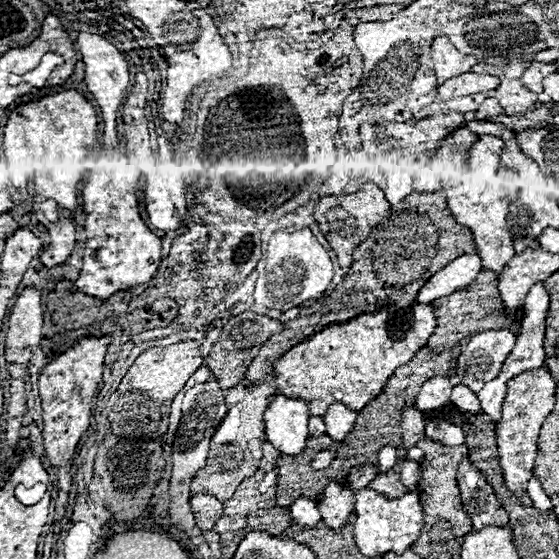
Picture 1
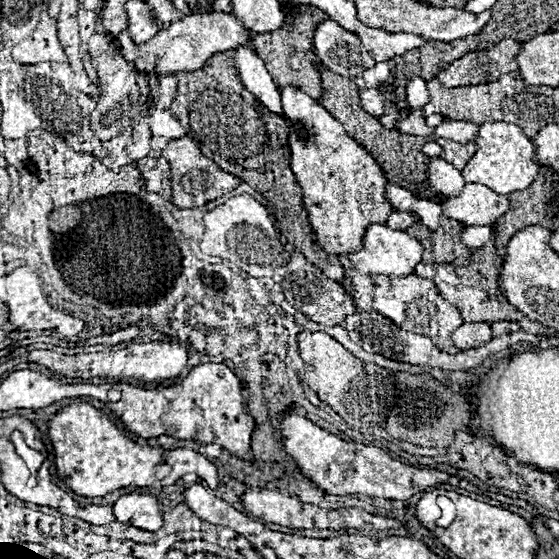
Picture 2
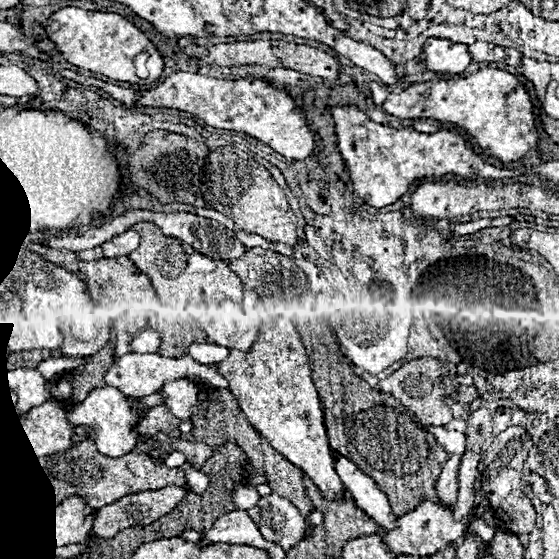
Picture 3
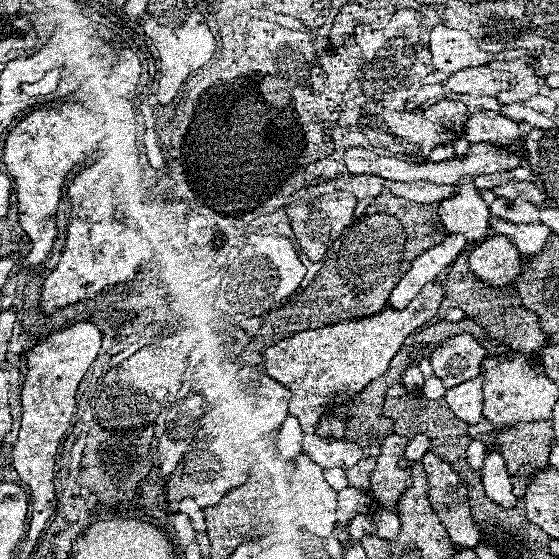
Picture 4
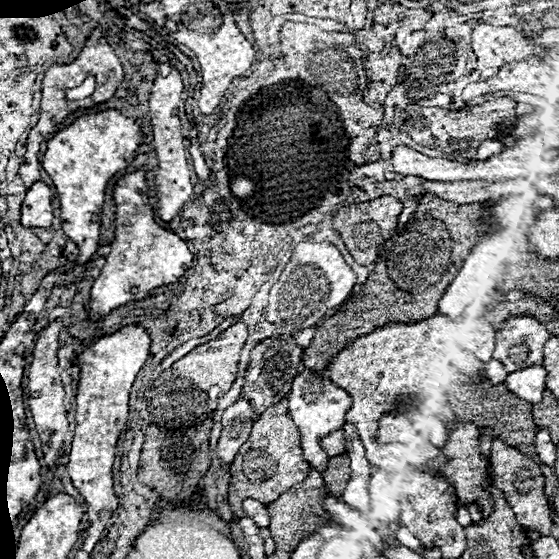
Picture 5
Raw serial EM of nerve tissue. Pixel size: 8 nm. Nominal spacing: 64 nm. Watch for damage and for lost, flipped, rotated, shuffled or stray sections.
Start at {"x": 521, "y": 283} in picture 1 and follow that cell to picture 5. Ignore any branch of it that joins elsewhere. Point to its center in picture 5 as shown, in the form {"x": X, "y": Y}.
{"x": 550, "y": 238}

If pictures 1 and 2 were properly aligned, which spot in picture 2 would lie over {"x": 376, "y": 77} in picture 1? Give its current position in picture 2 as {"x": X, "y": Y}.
{"x": 54, "y": 120}

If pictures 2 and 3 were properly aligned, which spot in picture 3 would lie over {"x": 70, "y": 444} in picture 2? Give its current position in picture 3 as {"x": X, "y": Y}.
{"x": 518, "y": 120}

